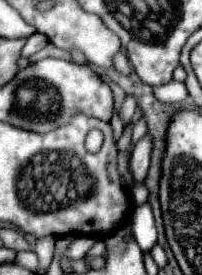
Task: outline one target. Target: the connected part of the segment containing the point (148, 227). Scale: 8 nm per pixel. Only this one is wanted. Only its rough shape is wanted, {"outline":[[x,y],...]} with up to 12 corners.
{"outline":[[149,203],[135,207],[133,231],[141,251],[157,243]]}

